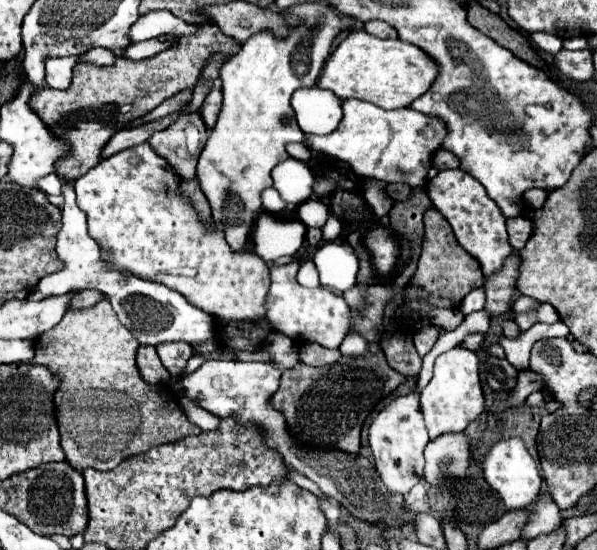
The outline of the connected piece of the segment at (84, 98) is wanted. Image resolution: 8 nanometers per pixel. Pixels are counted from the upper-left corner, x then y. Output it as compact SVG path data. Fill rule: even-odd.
M206 22L198 26L198 34L180 38L174 46L152 58L134 62L118 56L114 66L90 66L88 62L80 62L74 66L70 88L54 90L46 86L36 90L30 98L30 108L42 122L46 122L52 136L70 146L70 150L56 162L54 172L66 182L78 180L102 160L102 150L116 130L126 128L132 118L148 114L180 90L194 88L200 70L214 52L226 54L228 58L238 52L238 42L224 36L212 22Z

